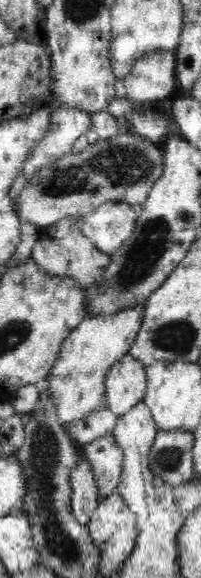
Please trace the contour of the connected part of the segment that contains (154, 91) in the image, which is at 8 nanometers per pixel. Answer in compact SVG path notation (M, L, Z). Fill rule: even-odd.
M148 51L123 77L126 98L135 103L153 103L176 91L174 52Z

